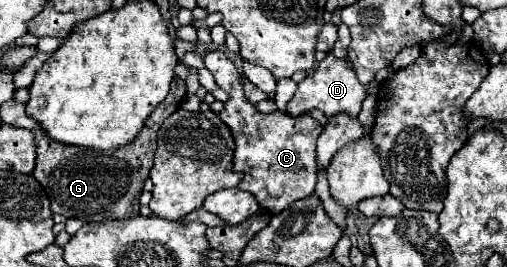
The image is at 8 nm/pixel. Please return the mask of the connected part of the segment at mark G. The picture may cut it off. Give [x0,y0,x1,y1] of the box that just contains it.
[33,77,187,223]

